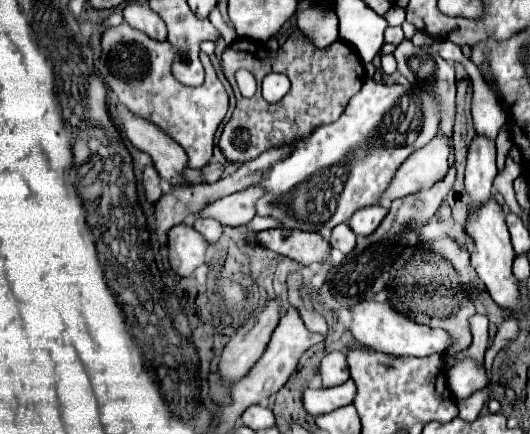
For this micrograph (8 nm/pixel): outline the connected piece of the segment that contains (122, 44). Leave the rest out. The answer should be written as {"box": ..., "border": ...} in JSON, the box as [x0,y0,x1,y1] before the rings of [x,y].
{"box":[101,24,229,168],"border":[[[121,24],[117,28],[107,28],[101,38],[101,78],[105,84],[117,94],[119,102],[127,106],[135,116],[141,116],[155,126],[159,126],[167,136],[171,136],[189,156],[189,168],[203,168],[213,154],[213,136],[217,126],[223,122],[229,98],[215,74],[215,68],[207,54],[199,54],[205,68],[205,82],[199,88],[183,86],[171,74],[171,64],[177,54],[175,46],[169,42],[157,42],[143,32],[131,28],[129,24]]]}

